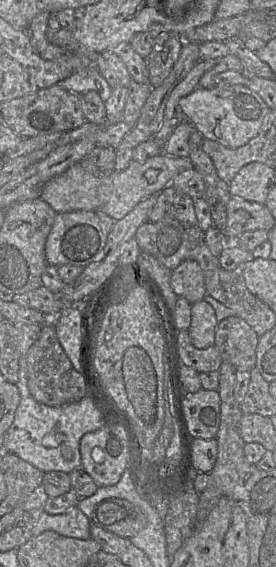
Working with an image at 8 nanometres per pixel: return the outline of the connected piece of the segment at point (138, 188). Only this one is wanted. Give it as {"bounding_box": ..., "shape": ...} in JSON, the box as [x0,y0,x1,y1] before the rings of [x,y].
{"bounding_box":[40,154,193,220],"shape":[[[159,154],[145,161],[133,160],[123,171],[112,171],[104,175],[95,175],[74,164],[63,174],[48,181],[41,192],[40,199],[45,201],[57,213],[75,210],[87,210],[104,213],[119,220],[127,215],[140,201],[152,194],[159,193],[173,178],[183,170],[193,168],[189,157]]]}

